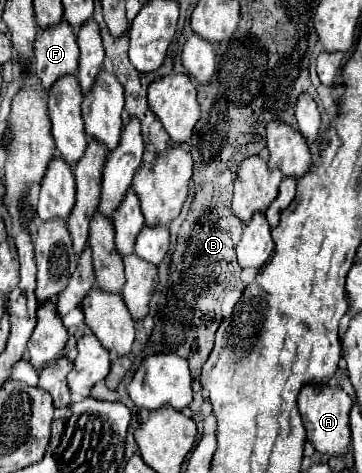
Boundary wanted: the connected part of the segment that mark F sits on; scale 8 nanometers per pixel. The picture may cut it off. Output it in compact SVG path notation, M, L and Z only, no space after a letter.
M65 21L39 29L35 37L35 75L49 89L61 75L73 75L79 65L77 37Z

